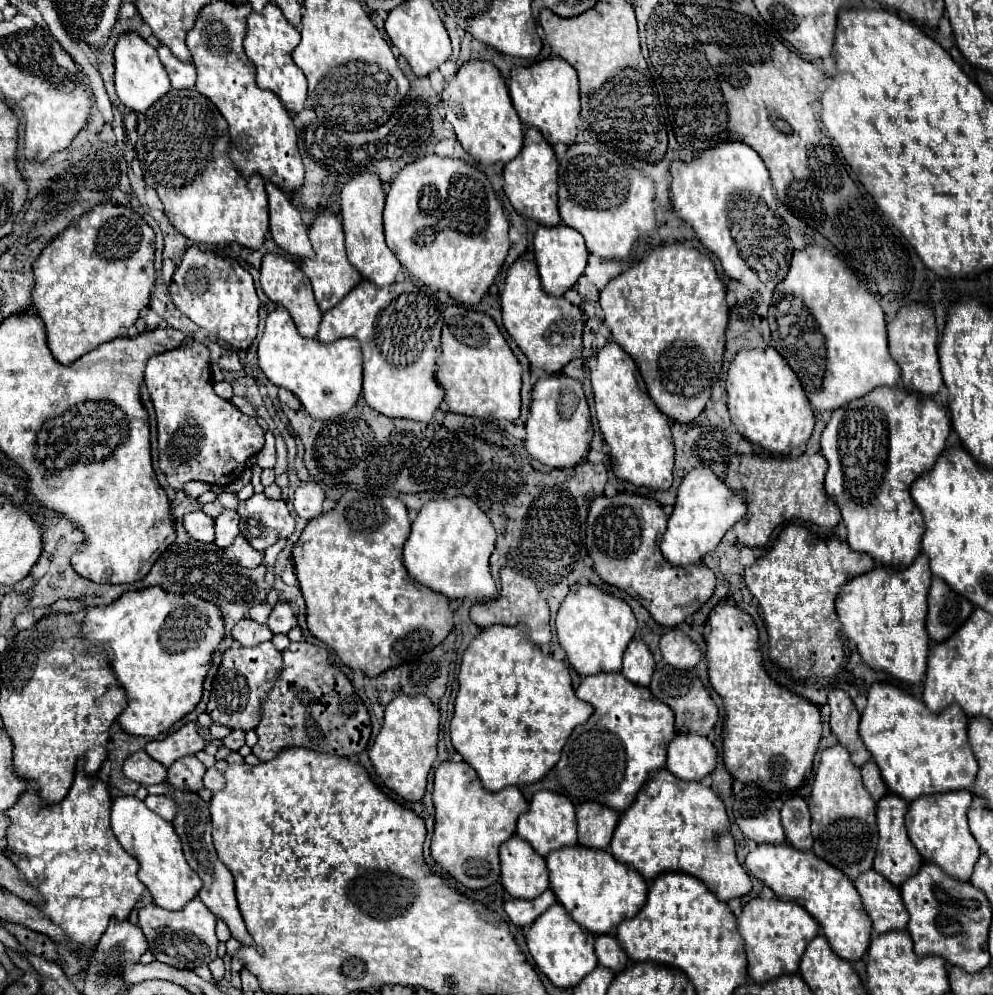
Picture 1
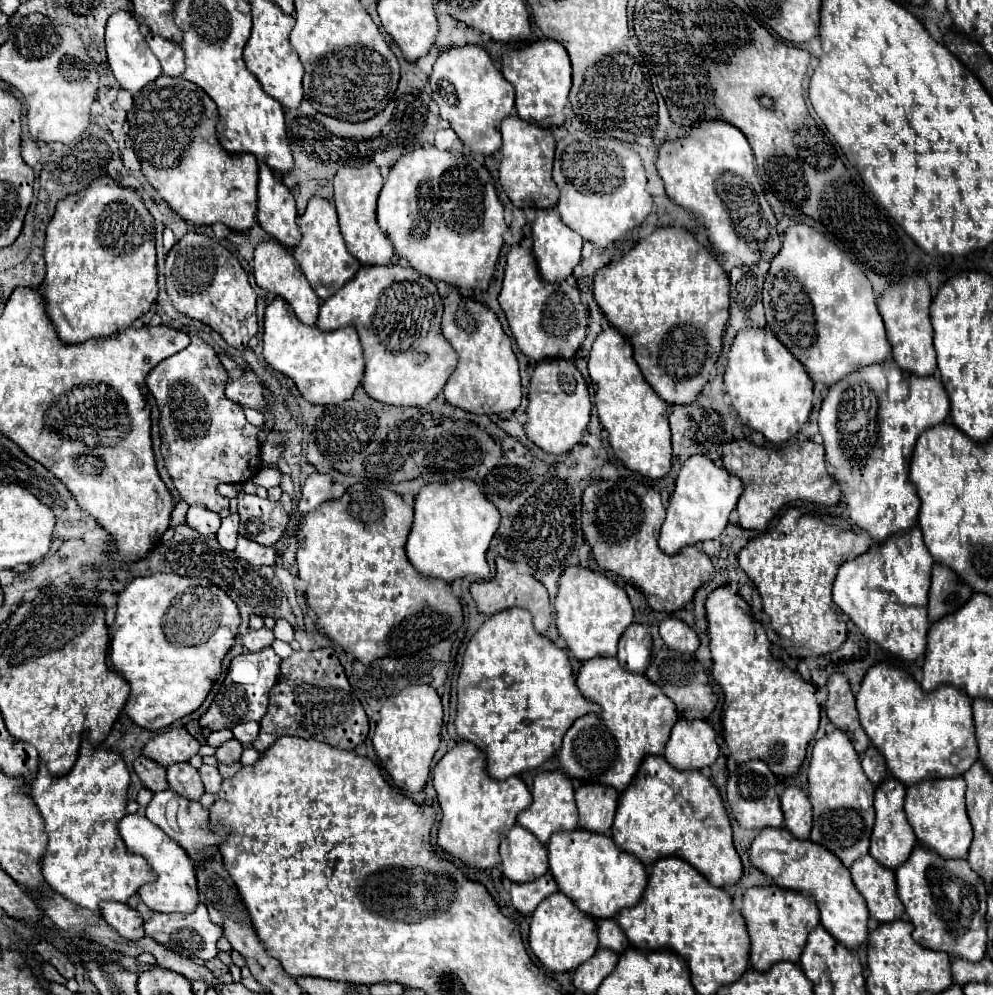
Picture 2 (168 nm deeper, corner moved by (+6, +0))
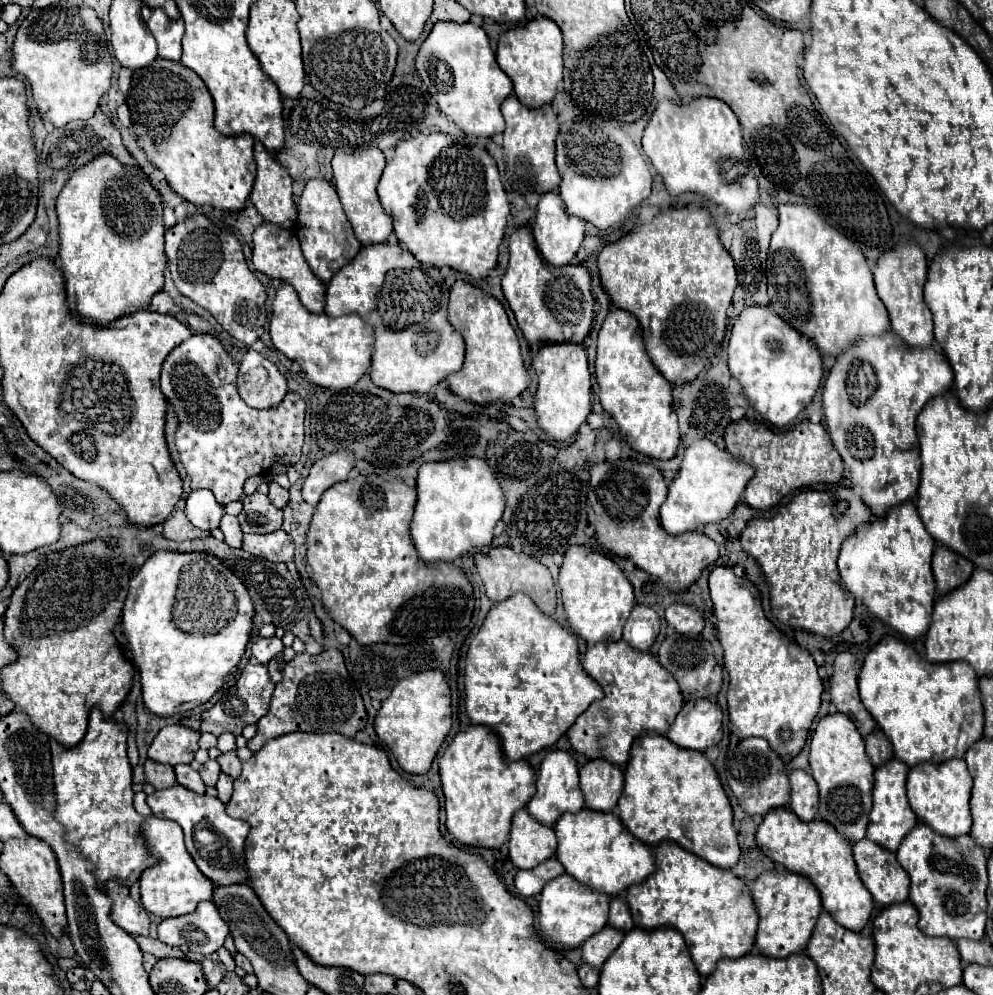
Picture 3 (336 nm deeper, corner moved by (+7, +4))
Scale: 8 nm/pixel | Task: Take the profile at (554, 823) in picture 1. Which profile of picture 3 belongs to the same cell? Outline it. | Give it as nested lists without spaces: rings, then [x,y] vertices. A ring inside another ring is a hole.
[[[551,750],[541,762],[539,768],[539,780],[537,780],[537,792],[529,800],[527,810],[533,818],[537,818],[541,824],[553,826],[561,814],[565,812],[579,812],[579,808],[585,806],[583,792],[579,788],[579,770],[575,758],[567,750]]]

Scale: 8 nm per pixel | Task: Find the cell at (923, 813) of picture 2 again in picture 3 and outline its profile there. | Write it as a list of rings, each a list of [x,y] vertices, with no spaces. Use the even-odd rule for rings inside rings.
[[[951,758],[941,764],[921,762],[909,770],[907,798],[921,822],[929,824],[935,832],[943,836],[959,836],[971,830],[971,812],[969,812],[971,786],[973,778],[963,758]]]

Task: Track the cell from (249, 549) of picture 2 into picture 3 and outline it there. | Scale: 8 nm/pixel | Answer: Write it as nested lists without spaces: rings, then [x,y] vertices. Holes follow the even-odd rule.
[[[277,530],[271,534],[245,534],[243,536],[243,550],[253,556],[267,558],[273,562],[291,562],[295,544],[293,538],[285,530]]]

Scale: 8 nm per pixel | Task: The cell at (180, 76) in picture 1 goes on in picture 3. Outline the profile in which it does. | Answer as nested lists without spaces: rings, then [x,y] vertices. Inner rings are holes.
[[[155,8],[147,26],[159,44],[159,56],[177,62],[181,58],[181,38],[185,28],[183,20],[171,20],[163,8]]]

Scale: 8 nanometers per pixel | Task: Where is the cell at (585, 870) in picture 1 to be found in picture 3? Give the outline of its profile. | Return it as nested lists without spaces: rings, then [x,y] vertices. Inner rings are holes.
[[[581,808],[575,814],[565,812],[555,824],[555,834],[559,840],[557,860],[565,866],[565,872],[597,892],[605,892],[609,896],[623,894],[655,870],[651,848],[635,838],[613,812],[593,812],[591,808]]]

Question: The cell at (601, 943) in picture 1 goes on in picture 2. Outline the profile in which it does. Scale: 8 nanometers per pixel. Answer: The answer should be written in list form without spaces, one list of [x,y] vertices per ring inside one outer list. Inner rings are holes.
[[[600,920],[598,922],[598,946],[612,950],[616,954],[622,954],[630,948],[630,942],[626,942],[626,936],[622,936],[622,930],[618,928],[616,920]]]

